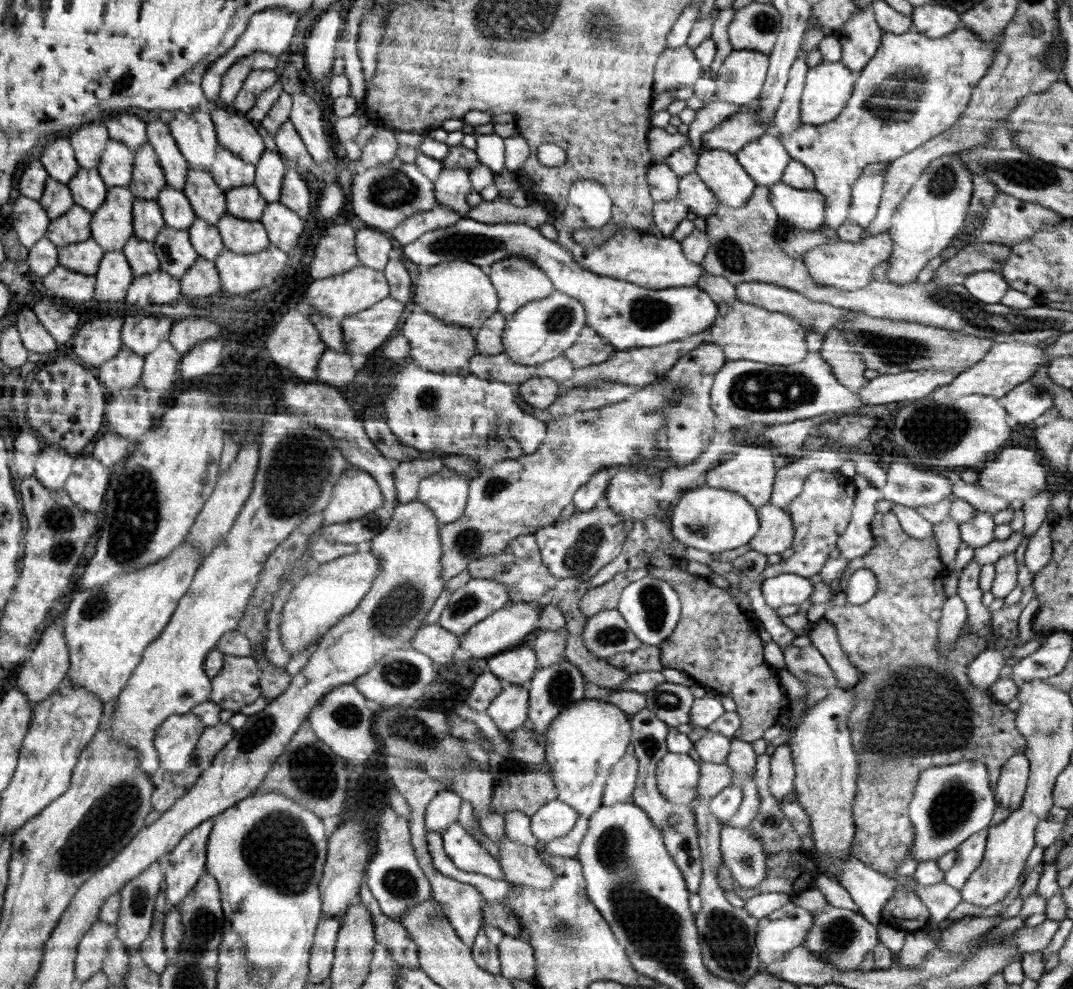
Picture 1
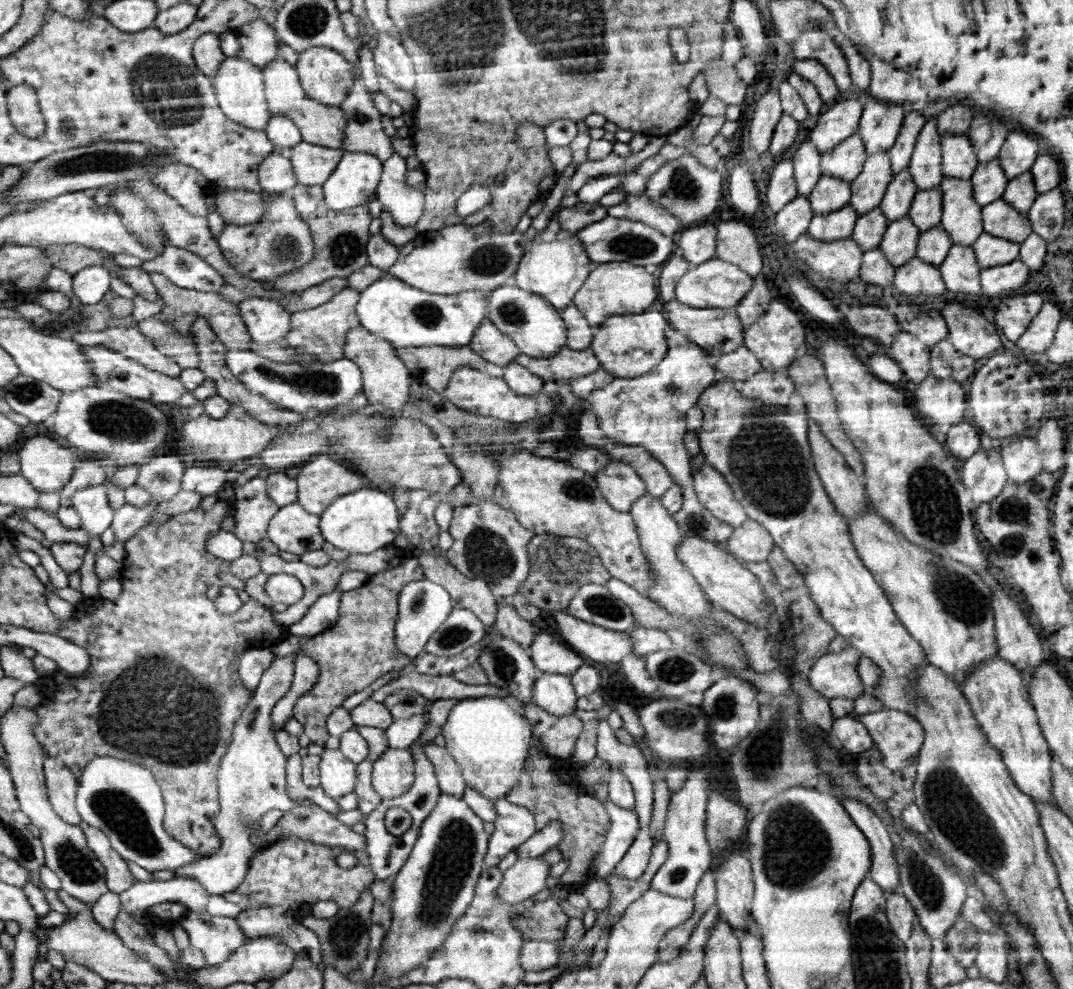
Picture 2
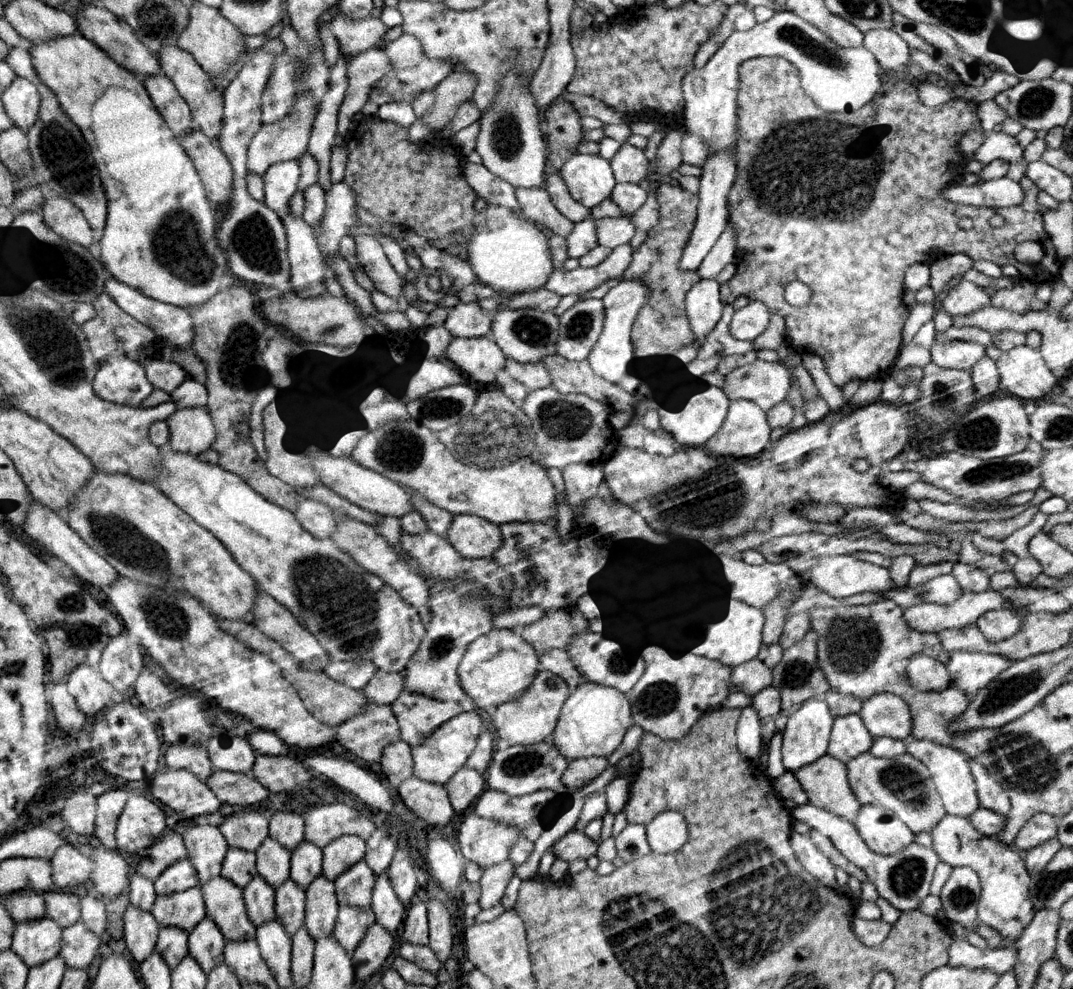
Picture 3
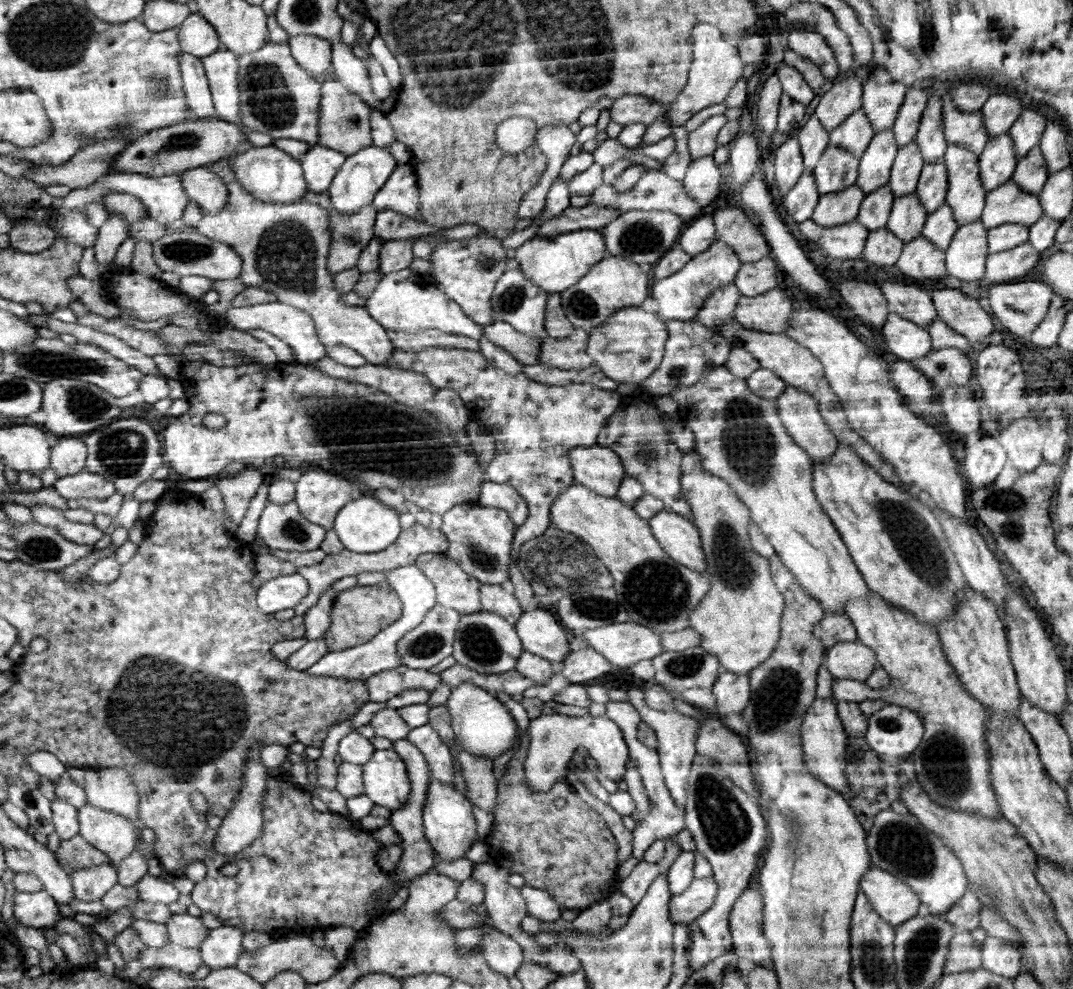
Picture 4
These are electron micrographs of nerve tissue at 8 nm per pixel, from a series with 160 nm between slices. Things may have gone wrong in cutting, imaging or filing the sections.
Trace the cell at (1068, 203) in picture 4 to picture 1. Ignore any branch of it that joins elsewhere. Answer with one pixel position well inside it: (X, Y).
(30, 222)

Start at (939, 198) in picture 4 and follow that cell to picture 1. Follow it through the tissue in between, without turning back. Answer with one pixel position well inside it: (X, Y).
(147, 219)

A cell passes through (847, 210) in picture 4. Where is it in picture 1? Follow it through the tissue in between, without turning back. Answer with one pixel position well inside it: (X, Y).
(249, 237)

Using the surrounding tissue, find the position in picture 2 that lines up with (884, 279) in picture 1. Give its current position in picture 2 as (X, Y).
(188, 279)

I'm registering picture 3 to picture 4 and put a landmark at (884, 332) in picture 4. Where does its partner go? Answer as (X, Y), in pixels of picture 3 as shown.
(259, 759)

